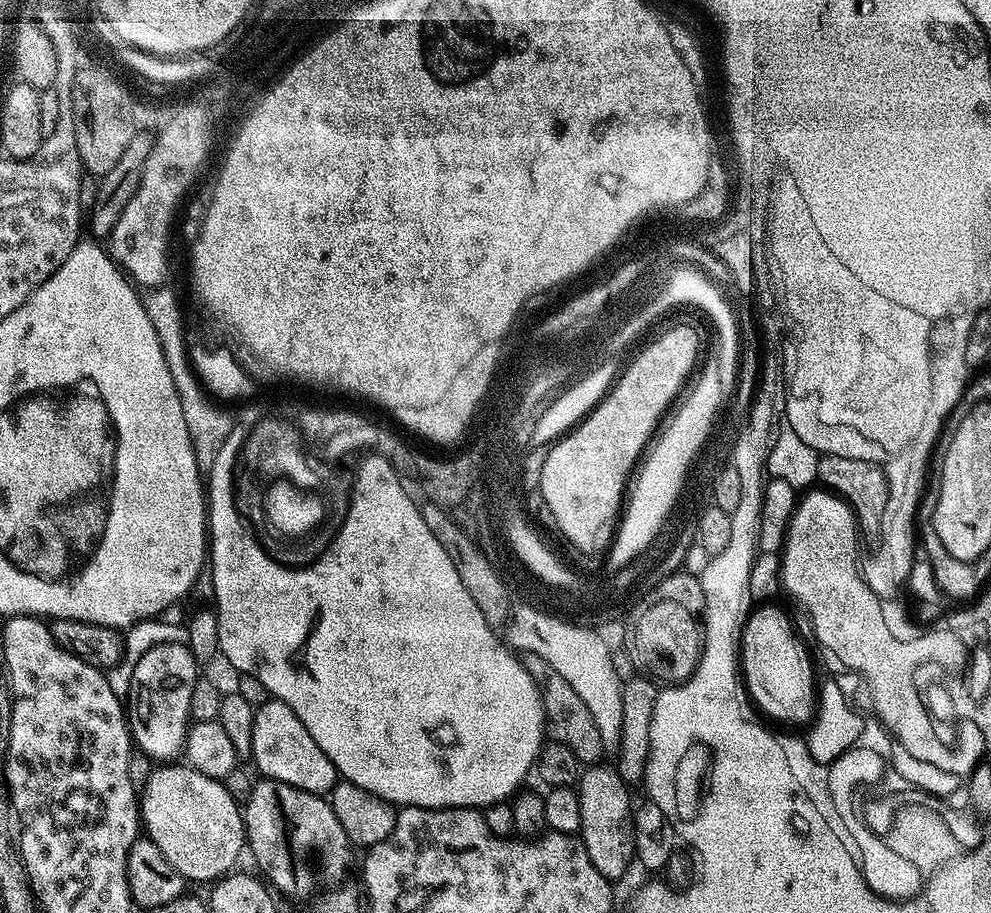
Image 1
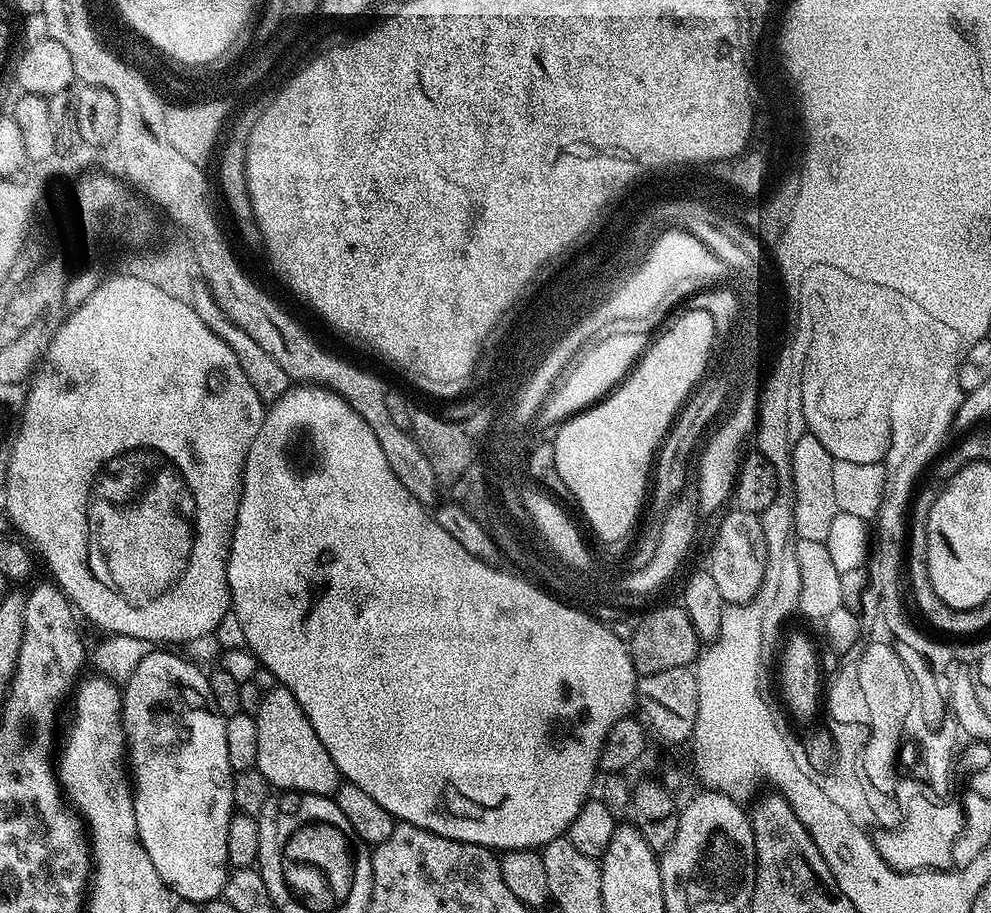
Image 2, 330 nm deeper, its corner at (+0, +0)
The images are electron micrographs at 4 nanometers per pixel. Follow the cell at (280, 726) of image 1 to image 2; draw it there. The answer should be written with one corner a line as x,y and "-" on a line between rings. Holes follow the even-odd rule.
279,686
264,693
262,706
255,714
258,726
258,758
256,768
272,783
273,789
309,792
331,797
340,788
342,777
334,758
322,746
322,738
314,734
310,718
298,706
298,698

